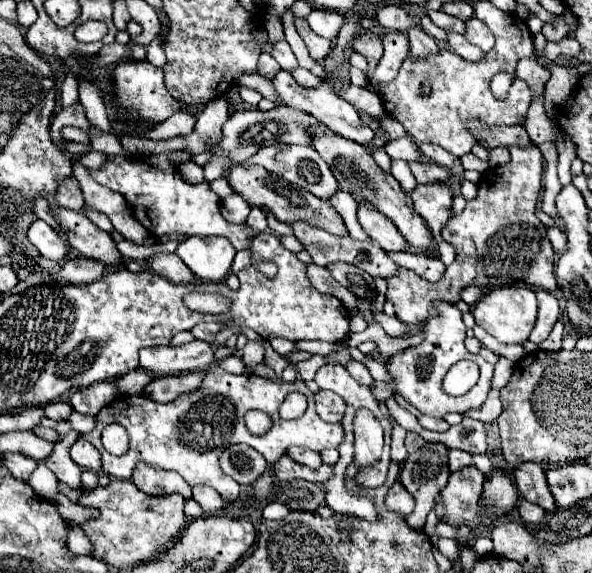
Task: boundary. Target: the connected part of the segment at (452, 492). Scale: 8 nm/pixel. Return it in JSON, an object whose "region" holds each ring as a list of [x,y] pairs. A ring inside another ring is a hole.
{"region":[[[466,466],[450,474],[446,488],[440,492],[442,504],[446,506],[448,524],[460,528],[468,524],[470,528],[480,528],[480,494],[482,494],[484,474],[476,466]]]}

